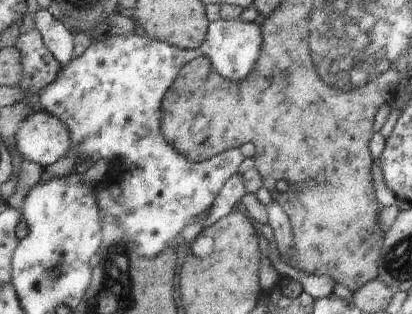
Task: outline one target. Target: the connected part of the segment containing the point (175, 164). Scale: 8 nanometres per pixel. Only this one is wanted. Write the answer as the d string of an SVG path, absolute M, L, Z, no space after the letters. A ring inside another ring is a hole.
M222 18L221 20L210 22L207 40L196 49L184 49L180 46L173 46L172 44L163 42L162 40L155 40L147 34L142 36L136 34L131 34L131 36L111 35L107 40L103 40L103 42L99 42L99 40L91 42L81 56L71 60L69 64L62 65L59 76L39 94L40 105L43 110L57 116L57 118L65 124L66 130L71 132L71 150L67 152L67 156L79 158L82 162L92 163L99 162L99 160L105 160L105 158L108 159L109 170L107 180L109 179L109 176L114 173L114 178L118 180L119 184L121 184L121 188L123 188L119 193L119 203L116 209L119 224L121 224L121 228L125 230L125 234L129 234L129 238L131 238L132 242L139 246L139 254L141 254L141 256L145 256L145 258L155 258L155 256L159 256L167 246L177 245L179 234L187 228L188 224L191 224L191 220L197 218L199 214L203 214L203 212L207 212L207 210L215 207L221 189L225 186L225 183L229 178L239 172L239 166L241 166L243 160L245 160L245 156L243 156L243 152L239 150L239 147L224 151L223 153L217 154L213 156L213 158L205 161L192 161L190 158L183 156L183 154L178 150L175 150L175 147L171 146L171 144L167 142L167 139L163 136L163 132L161 132L161 122L163 118L162 102L166 97L167 91L171 88L171 85L174 84L175 80L177 80L181 69L197 57L209 58L212 65L219 71L219 74L222 74L222 77L227 80L239 82L245 80L245 78L249 77L249 74L253 71L253 66L257 64L259 56L261 56L261 52L263 52L263 33L261 32L261 28L262 25L257 26L257 24L252 22L241 22L241 20L227 21ZM145 130L149 133L147 136L141 136L141 132L145 132Z

